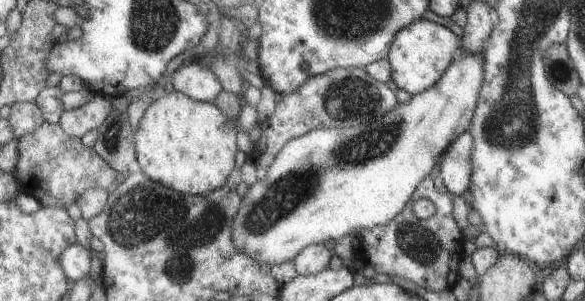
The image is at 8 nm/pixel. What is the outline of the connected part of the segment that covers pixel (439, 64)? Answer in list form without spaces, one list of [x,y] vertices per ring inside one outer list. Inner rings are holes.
[[[422,17],[405,26],[395,35],[386,56],[392,68],[390,83],[395,88],[403,88],[412,95],[431,88],[461,51],[459,40],[460,38],[449,27]]]

